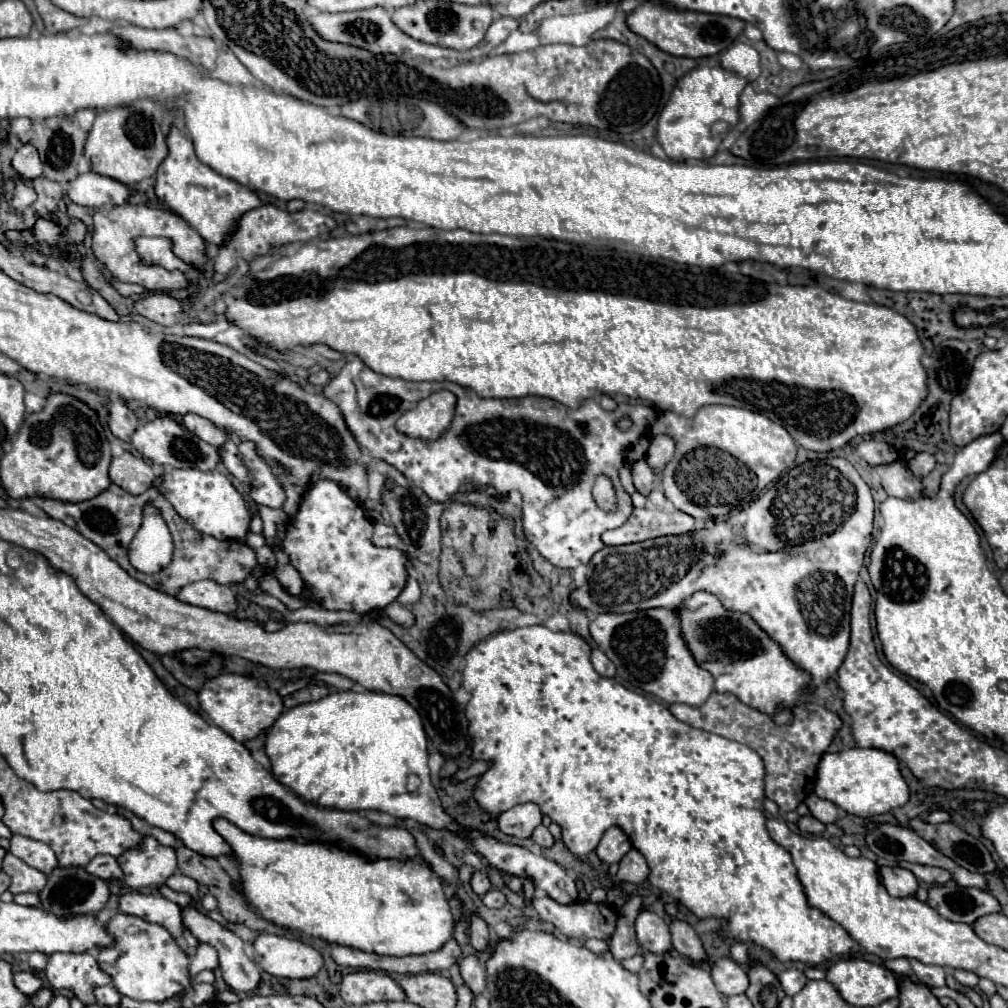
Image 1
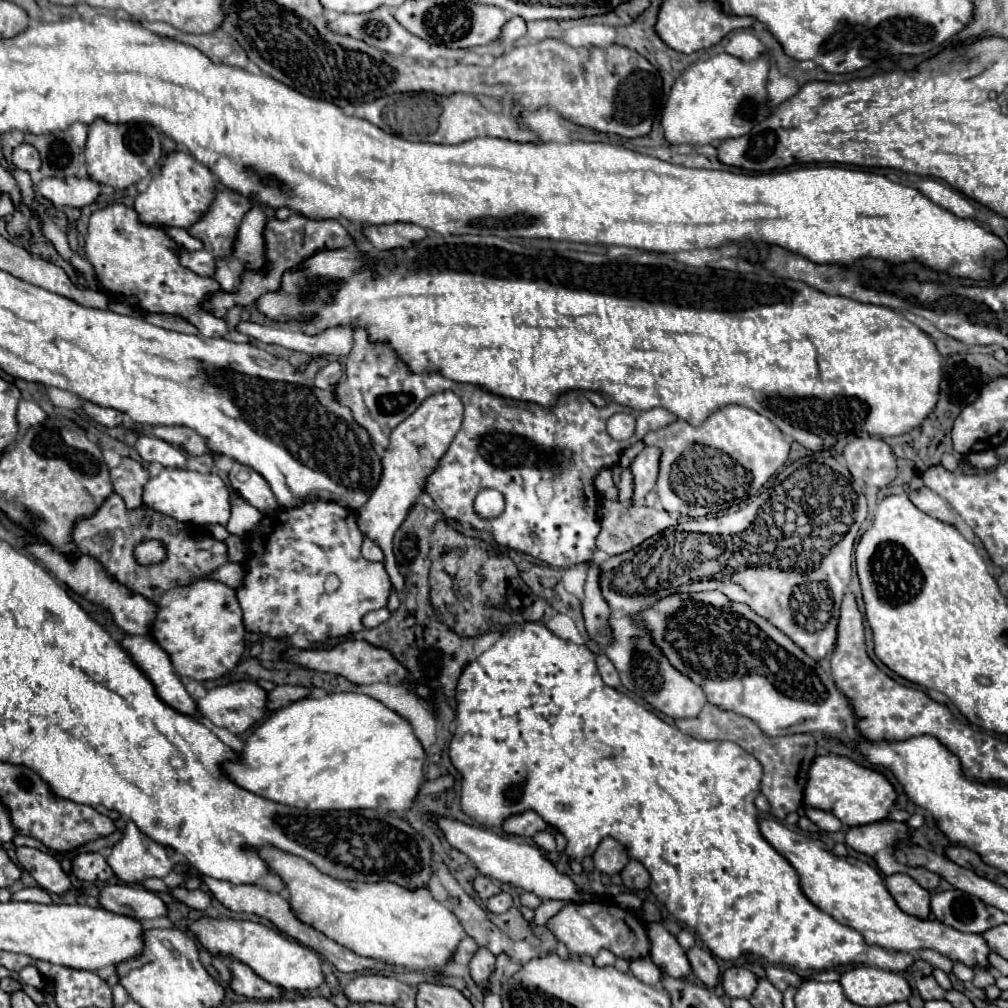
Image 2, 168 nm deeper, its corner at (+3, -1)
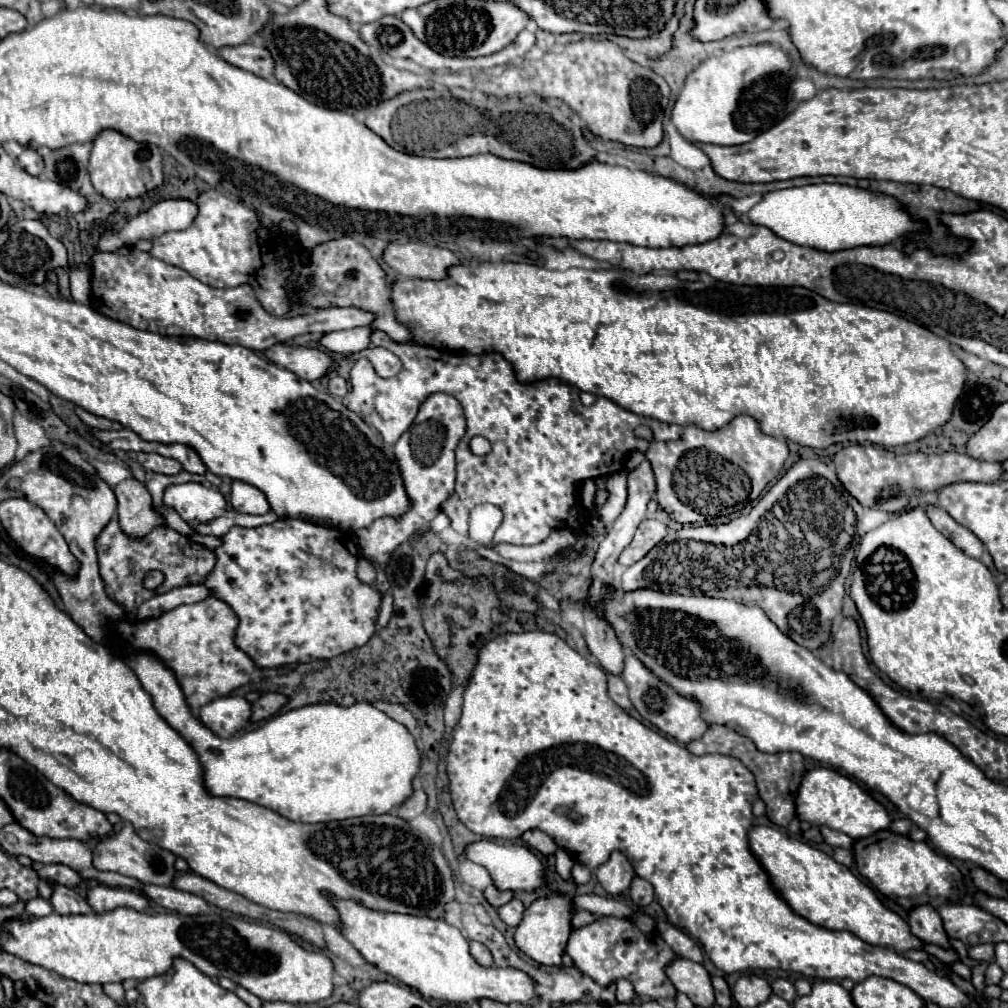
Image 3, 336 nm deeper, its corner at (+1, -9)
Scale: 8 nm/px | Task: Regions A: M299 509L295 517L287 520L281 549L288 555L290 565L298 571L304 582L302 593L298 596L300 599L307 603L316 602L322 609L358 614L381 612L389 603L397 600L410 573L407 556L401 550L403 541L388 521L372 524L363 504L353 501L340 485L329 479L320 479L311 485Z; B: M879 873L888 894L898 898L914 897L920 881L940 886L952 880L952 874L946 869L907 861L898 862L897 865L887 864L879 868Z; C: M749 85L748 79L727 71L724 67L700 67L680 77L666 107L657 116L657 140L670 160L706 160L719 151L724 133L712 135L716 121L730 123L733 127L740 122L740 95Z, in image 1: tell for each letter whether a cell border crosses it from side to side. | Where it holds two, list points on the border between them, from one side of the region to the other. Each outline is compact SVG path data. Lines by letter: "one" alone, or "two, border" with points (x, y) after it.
A: two, border (373, 524), (370, 541), (375, 546), (391, 546), (400, 549)
B: two, border (895, 865), (907, 868), (919, 881)
C: one

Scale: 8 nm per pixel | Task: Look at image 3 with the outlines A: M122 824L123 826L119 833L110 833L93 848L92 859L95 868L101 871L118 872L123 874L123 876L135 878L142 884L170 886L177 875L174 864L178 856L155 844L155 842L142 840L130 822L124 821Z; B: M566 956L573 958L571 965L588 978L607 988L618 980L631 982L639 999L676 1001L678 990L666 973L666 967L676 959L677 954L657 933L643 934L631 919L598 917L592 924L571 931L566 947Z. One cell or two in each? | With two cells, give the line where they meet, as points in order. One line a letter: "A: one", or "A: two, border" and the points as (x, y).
A: one
B: one

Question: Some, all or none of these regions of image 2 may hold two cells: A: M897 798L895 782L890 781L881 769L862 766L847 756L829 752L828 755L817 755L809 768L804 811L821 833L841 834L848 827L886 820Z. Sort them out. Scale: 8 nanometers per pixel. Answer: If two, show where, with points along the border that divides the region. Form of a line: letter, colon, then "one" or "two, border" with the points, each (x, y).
A: two, border (804, 805), (811, 805), (829, 811), (845, 827)

